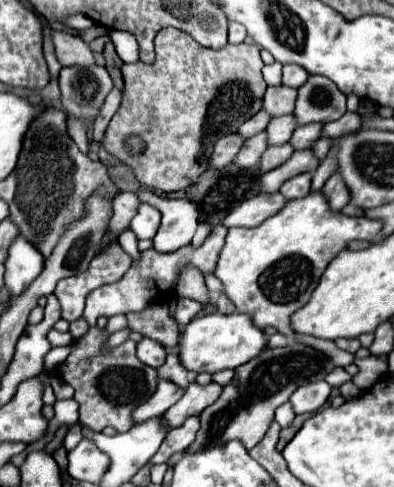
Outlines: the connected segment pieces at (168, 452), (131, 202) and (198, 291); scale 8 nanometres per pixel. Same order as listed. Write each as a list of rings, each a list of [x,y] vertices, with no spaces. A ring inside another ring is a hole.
[[[190,416],[182,426],[170,430],[160,446],[160,450],[154,454],[154,458],[150,460],[150,464],[162,464],[168,462],[172,454],[176,452],[184,452],[192,440],[196,438],[196,432],[200,430],[200,418],[198,416]]]
[[[130,190],[116,196],[114,216],[112,216],[112,222],[110,222],[112,224],[112,236],[120,236],[120,232],[124,232],[130,226],[130,220],[136,214],[138,204],[140,204],[140,200]]]
[[[190,264],[184,266],[178,274],[174,294],[184,296],[184,298],[194,298],[198,302],[208,302],[208,290],[206,290],[202,272],[198,272],[198,268],[194,268]]]

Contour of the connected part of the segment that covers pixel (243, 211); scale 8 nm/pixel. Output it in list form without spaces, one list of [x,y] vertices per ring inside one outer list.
[[[276,192],[272,196],[254,196],[250,200],[244,200],[244,204],[240,204],[240,208],[234,208],[224,218],[222,224],[226,228],[232,228],[232,226],[258,226],[266,218],[278,214],[286,204],[288,204],[288,200],[280,192]]]

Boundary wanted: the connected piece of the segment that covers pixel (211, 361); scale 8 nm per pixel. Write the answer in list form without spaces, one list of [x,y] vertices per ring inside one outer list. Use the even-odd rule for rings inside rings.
[[[216,312],[216,314],[192,318],[190,324],[184,326],[178,340],[178,356],[180,356],[180,364],[186,370],[192,370],[196,374],[200,372],[216,374],[226,368],[234,370],[240,364],[252,360],[254,356],[260,354],[260,350],[264,350],[264,346],[266,346],[264,332],[256,328],[252,320],[248,320],[248,316],[244,314],[224,316]]]

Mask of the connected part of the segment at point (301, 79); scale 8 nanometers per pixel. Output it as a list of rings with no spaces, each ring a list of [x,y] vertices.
[[[286,64],[284,66],[284,78],[282,84],[288,88],[300,88],[308,78],[308,72],[304,72],[304,68],[296,66],[296,64]]]

